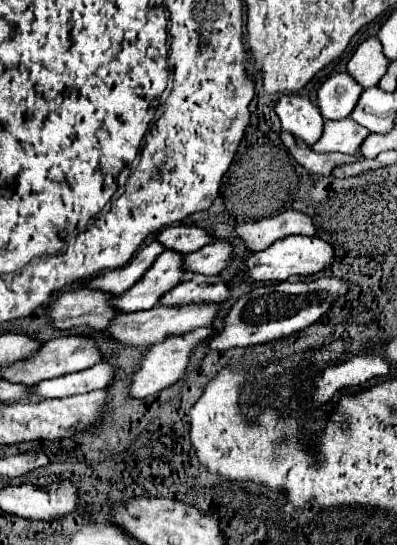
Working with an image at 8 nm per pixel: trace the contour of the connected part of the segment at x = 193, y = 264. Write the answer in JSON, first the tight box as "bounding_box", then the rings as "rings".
{"bounding_box":[182,239,234,277],"rings":[[[226,239],[218,241],[214,245],[210,243],[210,245],[202,247],[200,251],[186,255],[182,269],[192,275],[206,275],[206,277],[218,275],[224,267],[230,265],[232,253],[234,253],[234,247]]]}

